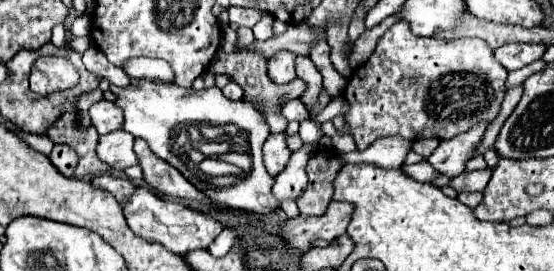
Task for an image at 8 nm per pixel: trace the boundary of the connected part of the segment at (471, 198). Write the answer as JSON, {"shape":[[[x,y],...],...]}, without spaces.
{"shape":[[[460,192],[458,200],[468,208],[476,208],[482,202],[482,192]]]}

